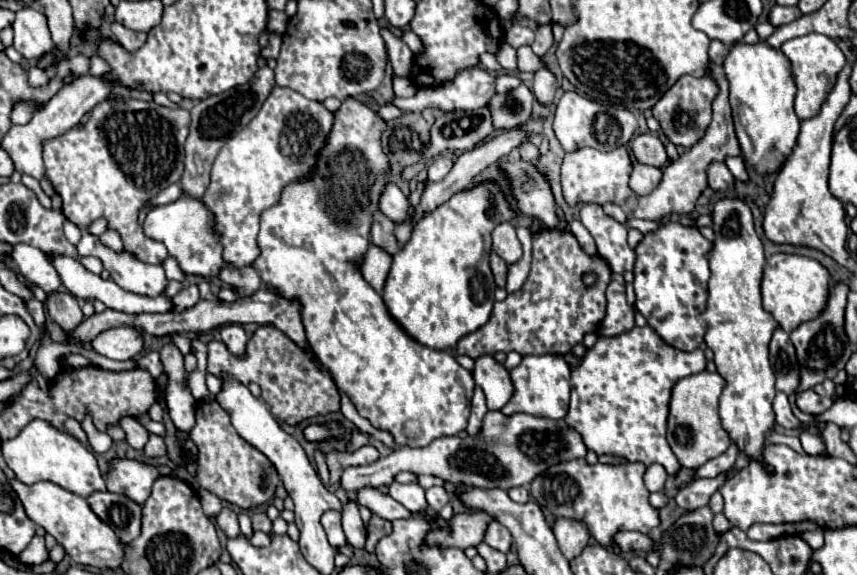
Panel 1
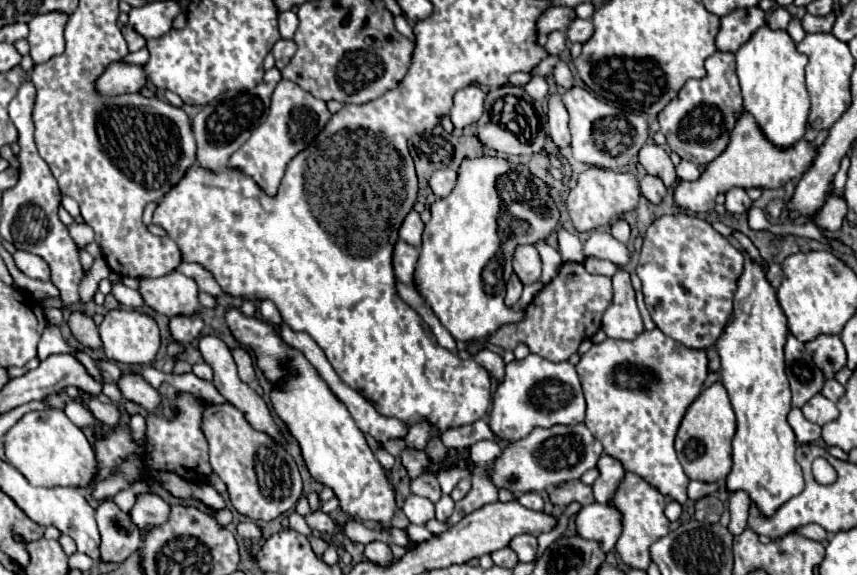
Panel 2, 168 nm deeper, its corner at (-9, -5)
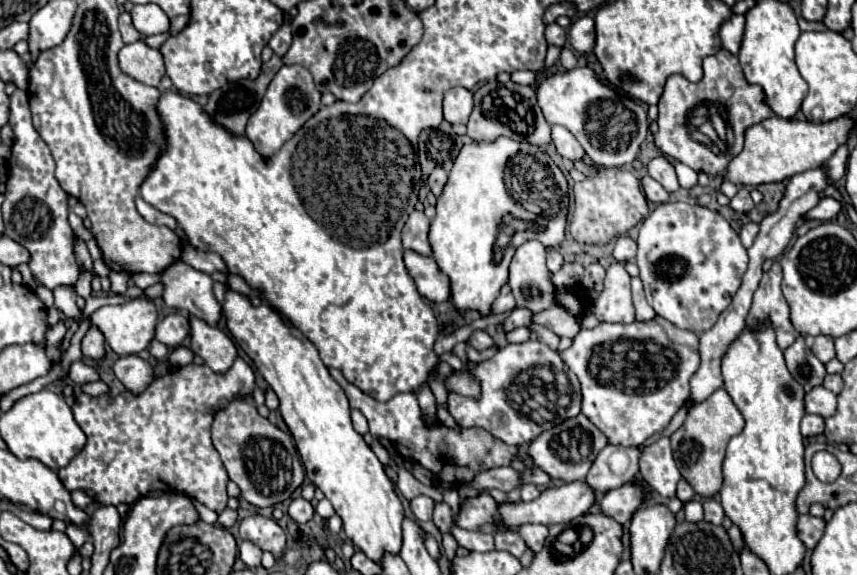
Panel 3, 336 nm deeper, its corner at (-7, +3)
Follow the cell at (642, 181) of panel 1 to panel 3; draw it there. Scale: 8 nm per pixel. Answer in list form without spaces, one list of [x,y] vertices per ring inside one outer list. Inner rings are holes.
[[[646,174],[646,176],[640,178],[640,182],[642,182],[644,194],[646,194],[646,198],[648,198],[650,202],[654,202],[654,204],[664,204],[664,202],[668,200],[668,192],[666,192],[664,186],[658,184],[652,176]]]

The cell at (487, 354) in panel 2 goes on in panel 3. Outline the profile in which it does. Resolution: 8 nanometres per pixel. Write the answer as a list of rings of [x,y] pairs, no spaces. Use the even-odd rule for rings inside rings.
[[[474,330],[472,332],[472,336],[468,338],[468,342],[478,350],[478,352],[482,352],[482,350],[488,350],[488,348],[492,348],[492,338],[486,334],[486,332],[482,332],[482,330]]]

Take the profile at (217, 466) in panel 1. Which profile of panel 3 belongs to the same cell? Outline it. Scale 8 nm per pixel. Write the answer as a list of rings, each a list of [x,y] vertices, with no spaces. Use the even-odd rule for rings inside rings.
[[[236,398],[218,410],[212,422],[212,444],[232,482],[240,488],[240,498],[256,508],[274,506],[292,496],[304,480],[304,466],[290,434],[276,428],[268,418],[256,412],[256,406]]]

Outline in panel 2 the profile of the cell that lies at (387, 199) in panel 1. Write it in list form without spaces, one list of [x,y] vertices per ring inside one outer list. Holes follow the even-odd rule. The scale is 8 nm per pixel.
[[[410,212],[400,228],[400,240],[412,244],[412,246],[420,246],[422,244],[422,232],[424,232],[424,222],[420,220],[418,212]]]

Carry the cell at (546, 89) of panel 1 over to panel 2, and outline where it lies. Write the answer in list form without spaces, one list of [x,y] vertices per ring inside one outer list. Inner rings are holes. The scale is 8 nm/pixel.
[[[560,94],[550,96],[550,102],[548,102],[548,132],[556,146],[560,146],[560,148],[570,146],[568,112],[560,100]]]

